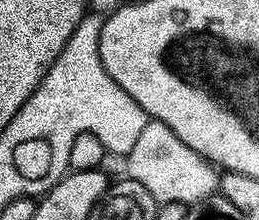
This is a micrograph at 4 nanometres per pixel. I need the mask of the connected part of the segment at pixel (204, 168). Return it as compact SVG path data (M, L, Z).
M156 120L146 121L143 132L139 132L139 140L135 140L135 148L127 156L129 162L128 177L134 178L158 203L184 202L196 204L214 197L217 190L217 174L214 163L196 154L173 129L167 124Z

